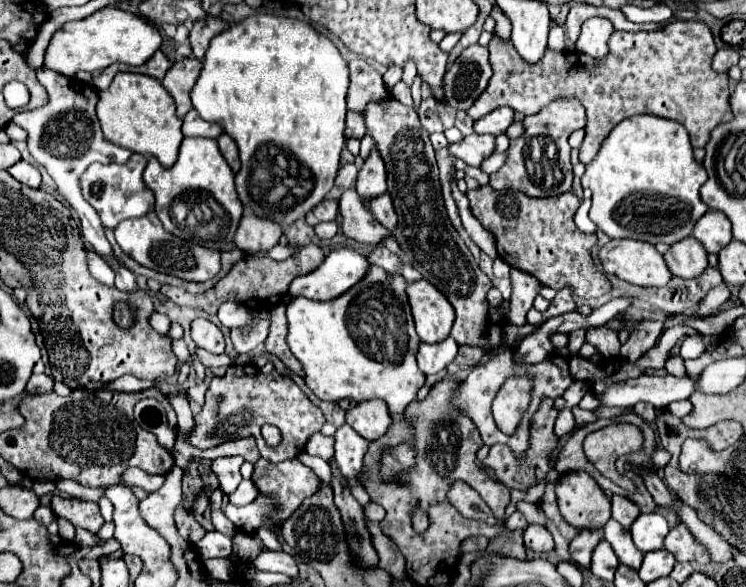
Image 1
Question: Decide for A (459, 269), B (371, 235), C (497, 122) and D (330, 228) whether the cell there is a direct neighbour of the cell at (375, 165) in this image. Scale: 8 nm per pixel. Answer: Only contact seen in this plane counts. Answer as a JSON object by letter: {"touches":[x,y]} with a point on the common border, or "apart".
{"A":{"touches":[384,165]},"B":{"touches":[359,195]},"C":"apart","D":"apart"}

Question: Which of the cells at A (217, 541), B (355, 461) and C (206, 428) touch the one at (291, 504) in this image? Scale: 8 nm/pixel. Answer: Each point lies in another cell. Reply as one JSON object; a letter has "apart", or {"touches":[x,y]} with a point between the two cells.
{"A":"apart","B":"apart","C":{"touches":[278,462]}}

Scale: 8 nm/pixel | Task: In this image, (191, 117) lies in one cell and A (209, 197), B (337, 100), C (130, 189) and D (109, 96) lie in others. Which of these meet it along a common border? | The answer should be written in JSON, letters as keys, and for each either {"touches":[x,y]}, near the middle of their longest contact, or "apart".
{"A":{"touches":[200,136]},"B":{"touches":[207,120]},"C":"apart","D":{"touches":[181,129]}}

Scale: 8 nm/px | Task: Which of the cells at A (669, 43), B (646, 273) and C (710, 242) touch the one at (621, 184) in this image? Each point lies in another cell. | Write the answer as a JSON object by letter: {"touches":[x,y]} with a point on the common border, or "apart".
{"A":{"touches":[649,114]},"B":{"touches":[634,239]},"C":{"touches":[696,221]}}

